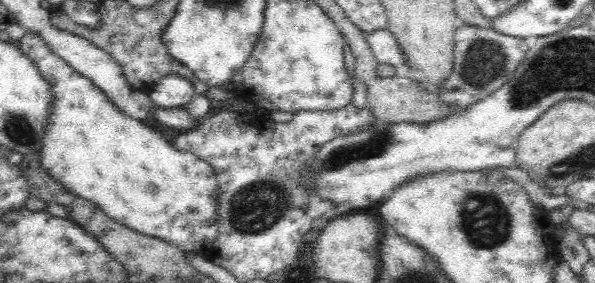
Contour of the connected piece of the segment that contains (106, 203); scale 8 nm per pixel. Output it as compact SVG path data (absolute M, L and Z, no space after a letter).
M26 33L19 42L19 50L38 66L51 87L51 112L43 130L41 169L71 195L92 202L108 218L134 232L159 238L187 253L209 252L218 234L218 183L213 168L195 154L176 150L157 131L120 112L102 90L53 53L39 34Z

